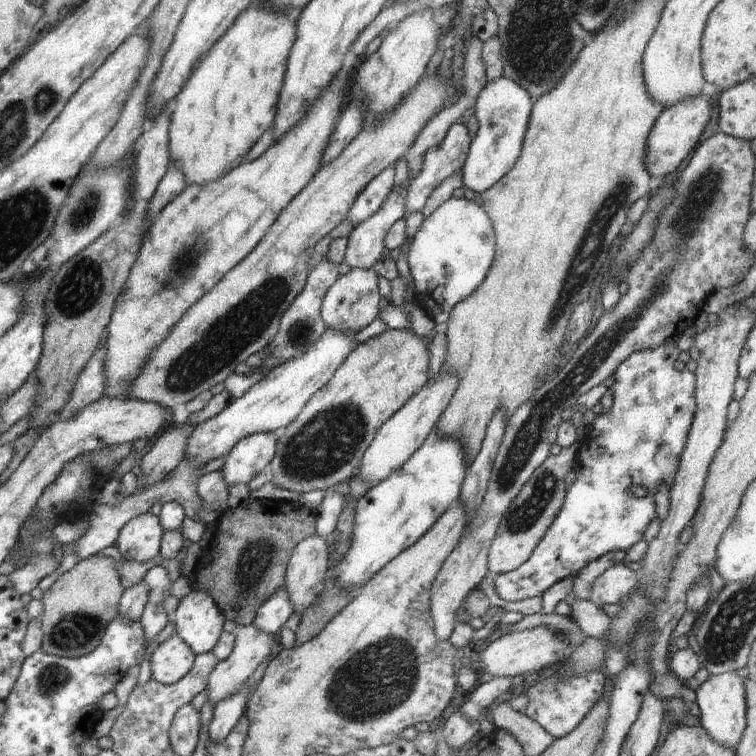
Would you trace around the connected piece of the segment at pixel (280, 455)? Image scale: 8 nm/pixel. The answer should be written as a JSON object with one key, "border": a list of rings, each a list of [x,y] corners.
{"border":[[[387,328],[356,345],[332,378],[312,395],[296,420],[285,428],[284,435],[277,441],[275,455],[267,471],[274,484],[302,494],[312,490],[327,490],[333,484],[352,479],[378,429],[428,382],[429,362],[428,338],[417,335],[412,328]]]}

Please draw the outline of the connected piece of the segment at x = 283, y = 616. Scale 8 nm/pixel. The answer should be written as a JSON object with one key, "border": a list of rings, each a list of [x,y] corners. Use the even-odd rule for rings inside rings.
{"border":[[[284,586],[258,608],[253,625],[258,630],[274,636],[285,626],[286,621],[294,612],[289,594]]]}

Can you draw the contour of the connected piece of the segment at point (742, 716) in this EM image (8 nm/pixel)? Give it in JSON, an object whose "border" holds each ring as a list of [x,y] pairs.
{"border":[[[735,672],[712,675],[695,691],[700,708],[699,721],[716,744],[735,752],[747,725],[747,704],[743,679]]]}

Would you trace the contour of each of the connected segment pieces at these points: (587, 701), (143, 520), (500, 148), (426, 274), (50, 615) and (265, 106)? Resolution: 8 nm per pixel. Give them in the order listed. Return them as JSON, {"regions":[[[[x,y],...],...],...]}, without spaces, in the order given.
{"regions":[[[[554,671],[549,672],[538,684],[525,692],[529,698],[526,714],[555,737],[570,734],[603,697],[608,682],[606,675],[606,672],[598,671],[579,677],[560,677]]],[[[139,514],[122,527],[116,546],[124,559],[146,562],[158,556],[163,534],[158,516]]],[[[502,77],[487,81],[476,99],[474,110],[479,122],[476,137],[471,140],[465,163],[463,183],[479,196],[494,186],[514,166],[522,150],[522,143],[534,100],[512,79]]],[[[450,197],[442,206],[439,206],[421,224],[420,230],[415,234],[409,244],[407,255],[411,272],[411,285],[414,287],[415,298],[437,323],[446,323],[450,311],[461,300],[473,293],[490,270],[495,255],[495,230],[490,217],[481,207],[478,200],[469,200]]],[[[92,555],[60,575],[43,592],[36,606],[42,617],[42,651],[75,659],[91,653],[101,643],[106,627],[119,612],[119,602],[125,591],[115,566],[112,557]]],[[[248,7],[191,72],[191,77],[175,98],[175,109],[170,115],[168,149],[169,162],[182,171],[186,186],[218,180],[240,166],[251,146],[273,126],[296,29],[295,15]]]]}

